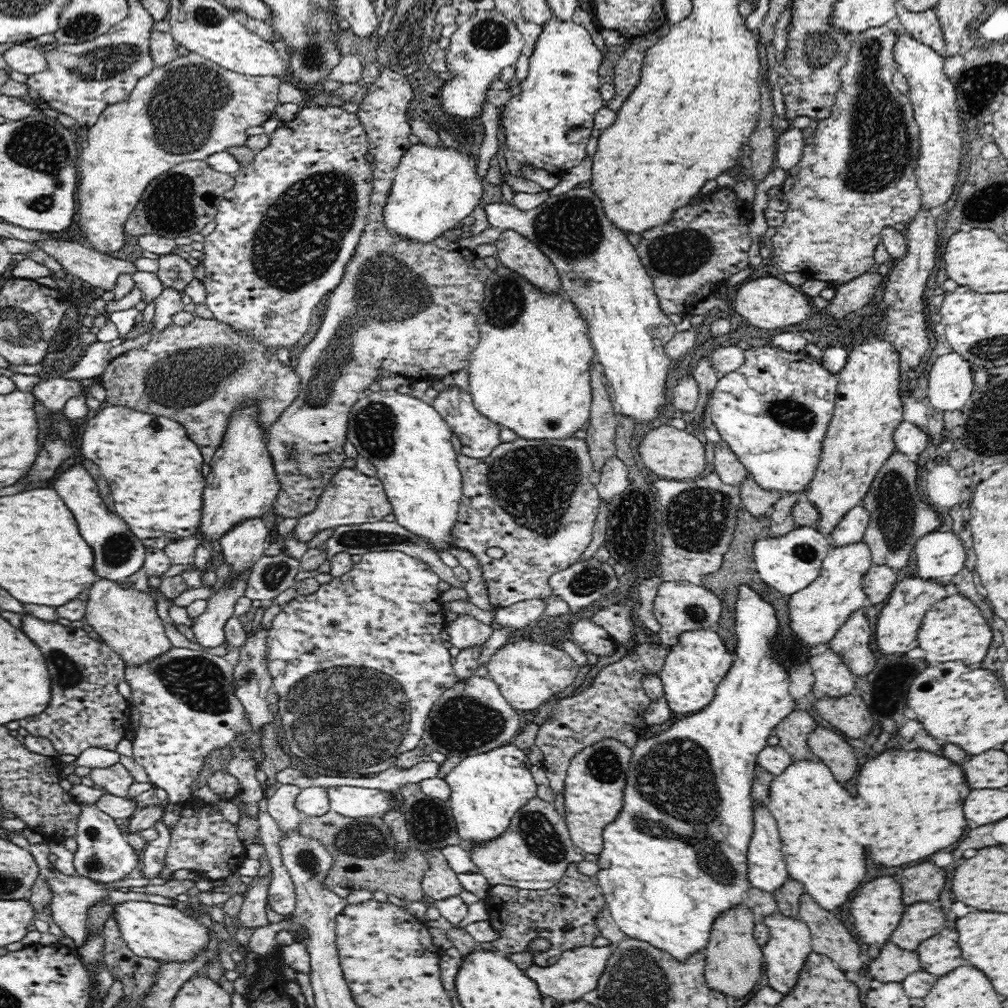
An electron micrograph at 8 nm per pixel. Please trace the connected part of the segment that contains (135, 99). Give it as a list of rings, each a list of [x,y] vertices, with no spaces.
[[[182,52],[177,60],[172,63],[166,64],[166,67],[154,67],[144,78],[138,80],[136,88],[130,92],[130,95],[126,100],[122,102],[116,102],[116,104],[110,104],[98,118],[96,124],[88,127],[86,142],[88,146],[79,151],[79,162],[77,163],[77,171],[82,174],[81,181],[78,184],[77,196],[78,214],[78,226],[82,236],[85,238],[85,245],[90,246],[96,252],[100,254],[108,255],[111,252],[119,253],[120,249],[126,242],[126,232],[124,232],[124,224],[126,224],[126,218],[130,216],[130,212],[134,210],[134,205],[140,203],[142,196],[146,190],[146,187],[156,176],[160,176],[163,172],[178,166],[178,164],[191,161],[199,160],[204,161],[208,156],[216,154],[216,152],[224,152],[231,146],[242,146],[249,137],[247,135],[248,128],[252,126],[262,126],[263,122],[266,122],[268,118],[272,118],[274,114],[274,108],[278,104],[279,84],[281,83],[280,78],[277,76],[248,76],[243,75],[232,70],[228,70],[207,60],[198,54],[192,52]]]

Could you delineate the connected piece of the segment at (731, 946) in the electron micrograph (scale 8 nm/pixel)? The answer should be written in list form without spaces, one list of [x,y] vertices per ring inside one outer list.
[[[744,903],[728,912],[720,914],[712,923],[710,940],[704,952],[706,957],[706,983],[710,989],[716,989],[727,996],[737,999],[752,994],[756,982],[762,976],[763,953],[754,935],[755,915]]]

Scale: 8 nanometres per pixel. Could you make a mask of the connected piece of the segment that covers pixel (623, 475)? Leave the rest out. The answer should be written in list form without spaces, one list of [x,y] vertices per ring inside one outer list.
[[[615,454],[611,457],[612,458],[602,466],[601,480],[596,485],[600,502],[604,499],[606,504],[609,504],[613,496],[624,492],[629,485],[629,470],[626,464],[624,464],[620,458],[617,458]]]

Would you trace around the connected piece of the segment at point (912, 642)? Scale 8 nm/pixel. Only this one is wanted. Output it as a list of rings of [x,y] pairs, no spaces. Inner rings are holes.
[[[900,576],[888,602],[882,608],[876,622],[876,644],[882,654],[906,654],[912,648],[918,648],[916,632],[922,624],[924,614],[932,608],[932,604],[946,598],[946,590],[938,586],[936,580],[924,580],[923,578],[904,578]]]

